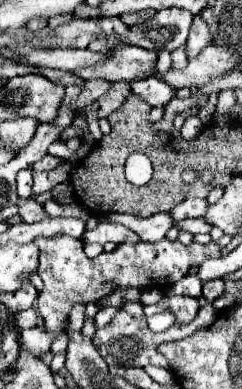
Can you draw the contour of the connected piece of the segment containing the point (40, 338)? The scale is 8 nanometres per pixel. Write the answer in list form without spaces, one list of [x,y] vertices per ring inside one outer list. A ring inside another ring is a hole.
[[[60,235],[60,237],[38,237],[34,241],[40,249],[40,265],[38,275],[44,281],[44,289],[39,292],[37,298],[37,310],[42,312],[44,323],[36,329],[24,329],[22,335],[22,349],[32,353],[36,359],[40,359],[46,351],[50,351],[50,343],[56,333],[62,331],[64,319],[68,317],[74,303],[92,303],[100,301],[102,297],[110,295],[116,289],[122,287],[170,287],[178,279],[182,279],[192,267],[202,265],[208,257],[220,257],[222,247],[214,241],[208,245],[190,243],[182,245],[180,241],[168,241],[162,239],[158,243],[124,243],[112,253],[102,253],[96,259],[88,259],[84,255],[84,243],[82,239]]]

